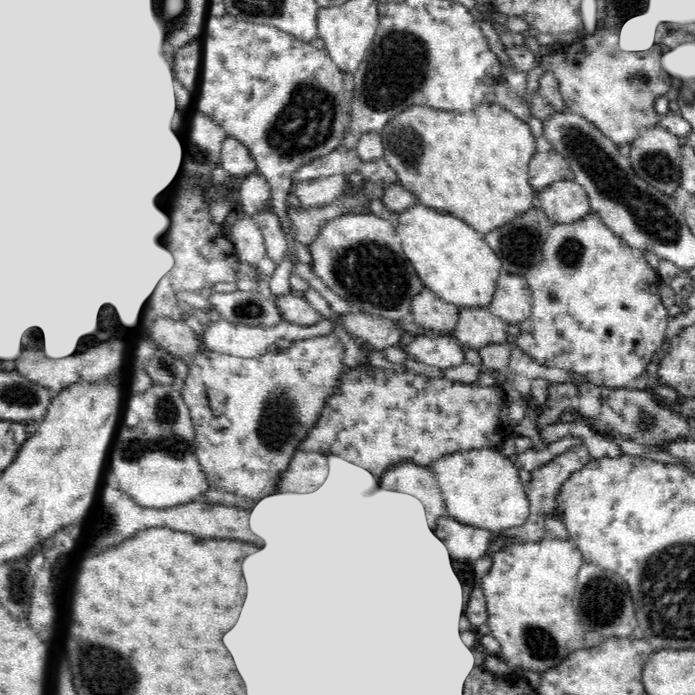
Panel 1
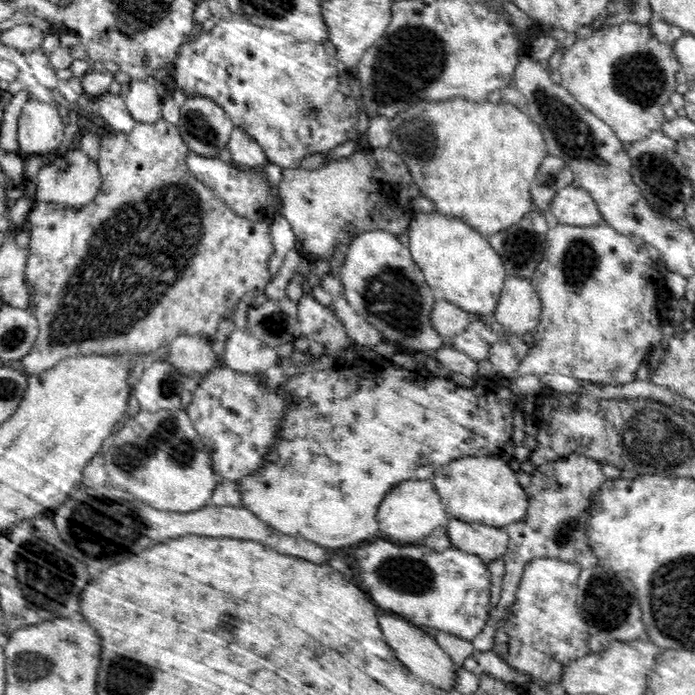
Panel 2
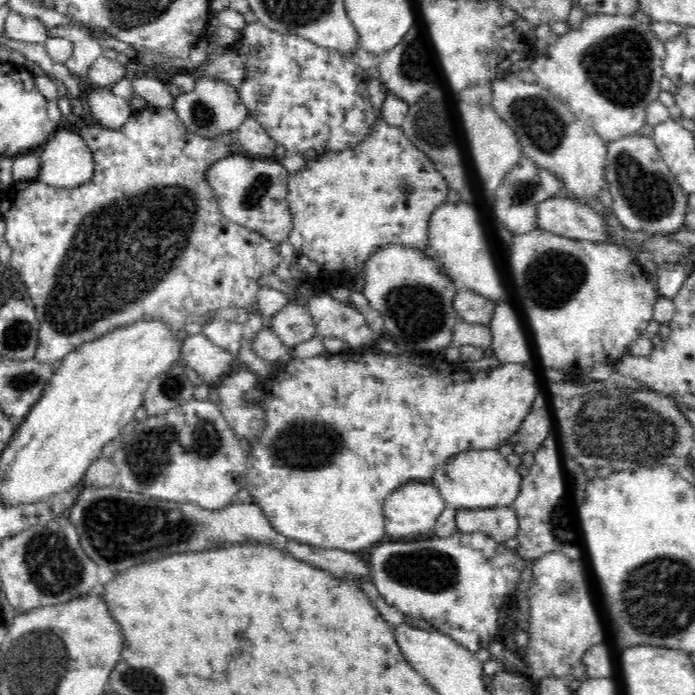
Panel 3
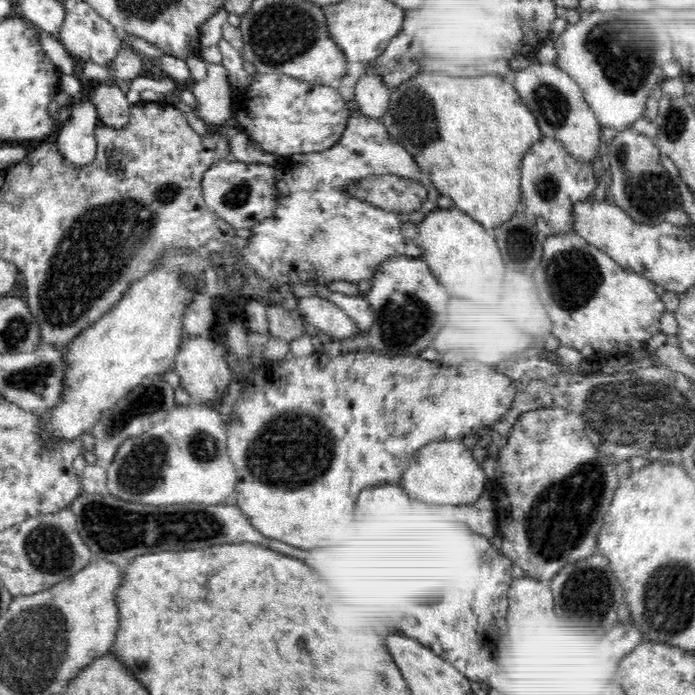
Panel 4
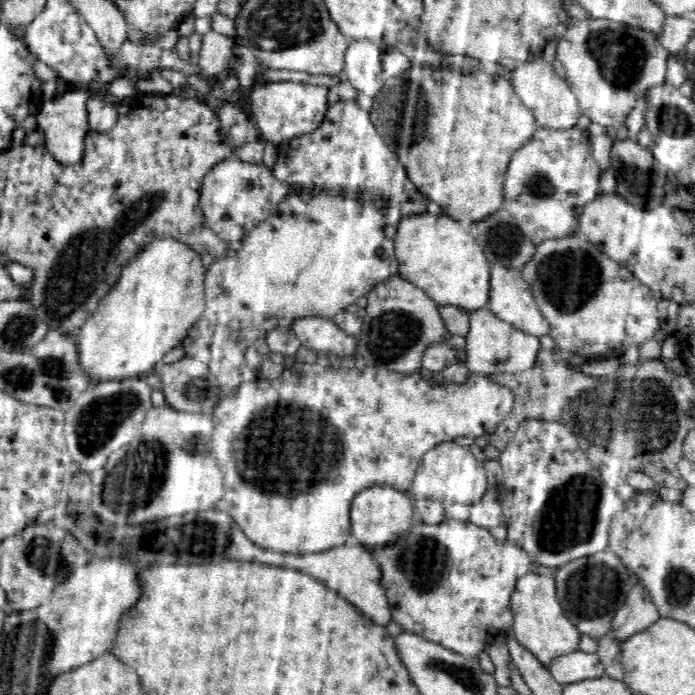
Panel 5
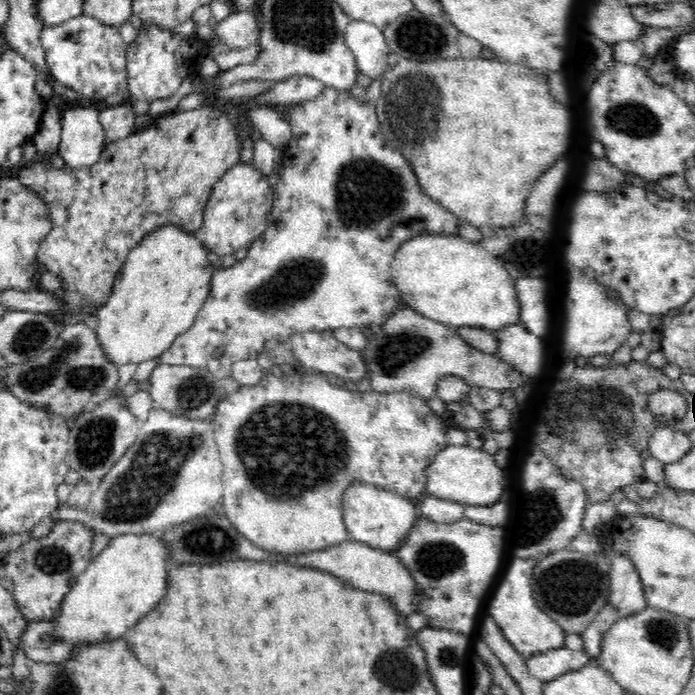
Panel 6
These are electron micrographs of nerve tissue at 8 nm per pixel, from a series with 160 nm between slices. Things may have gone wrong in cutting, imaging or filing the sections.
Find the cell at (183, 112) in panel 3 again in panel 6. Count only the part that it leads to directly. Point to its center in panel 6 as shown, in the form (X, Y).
(240, 29)

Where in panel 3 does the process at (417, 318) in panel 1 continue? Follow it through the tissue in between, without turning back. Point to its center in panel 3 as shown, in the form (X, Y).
(474, 308)

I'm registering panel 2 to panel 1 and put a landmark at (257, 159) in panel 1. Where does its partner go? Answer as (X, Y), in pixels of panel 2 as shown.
(272, 157)

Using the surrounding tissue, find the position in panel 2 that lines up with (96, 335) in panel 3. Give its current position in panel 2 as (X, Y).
(90, 341)

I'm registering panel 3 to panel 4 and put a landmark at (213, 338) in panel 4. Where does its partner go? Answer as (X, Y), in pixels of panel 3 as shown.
(221, 343)

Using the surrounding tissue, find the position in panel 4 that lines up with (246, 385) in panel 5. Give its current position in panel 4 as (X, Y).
(250, 386)

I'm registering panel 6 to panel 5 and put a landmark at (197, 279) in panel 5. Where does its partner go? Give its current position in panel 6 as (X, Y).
(200, 288)

